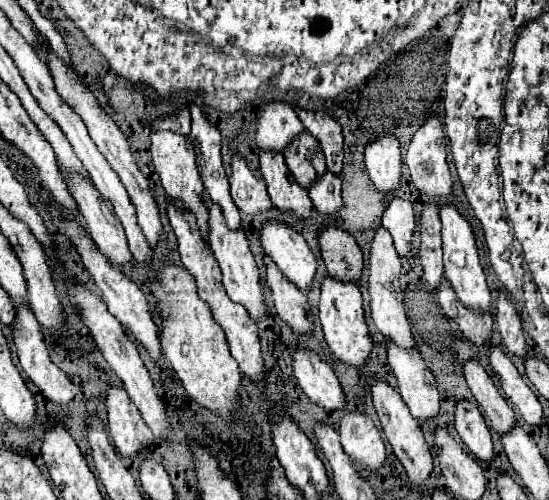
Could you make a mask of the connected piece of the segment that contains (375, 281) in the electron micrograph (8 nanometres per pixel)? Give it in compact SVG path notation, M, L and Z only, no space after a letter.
M379 227L371 245L371 259L369 259L369 293L371 293L371 315L377 325L377 329L391 339L399 347L417 349L415 337L411 333L411 325L407 319L407 313L403 309L403 293L401 293L401 259L393 247L391 235L385 231L385 227Z

